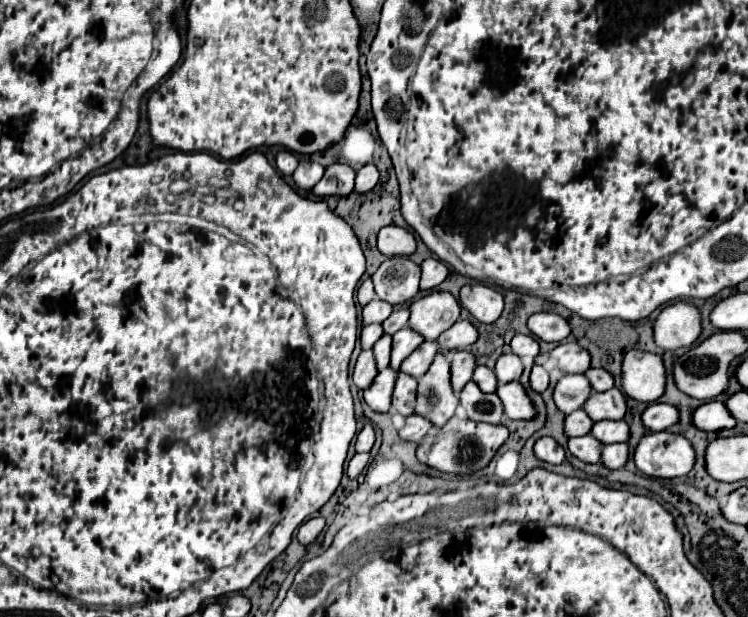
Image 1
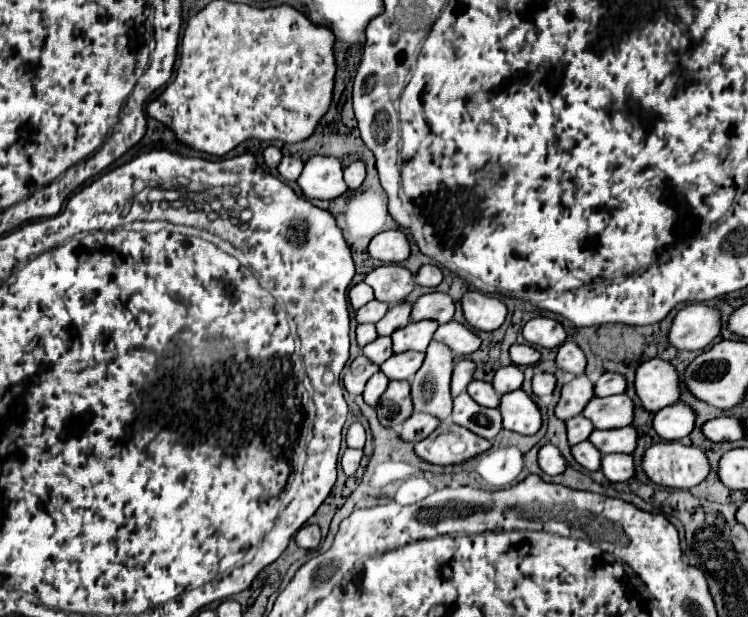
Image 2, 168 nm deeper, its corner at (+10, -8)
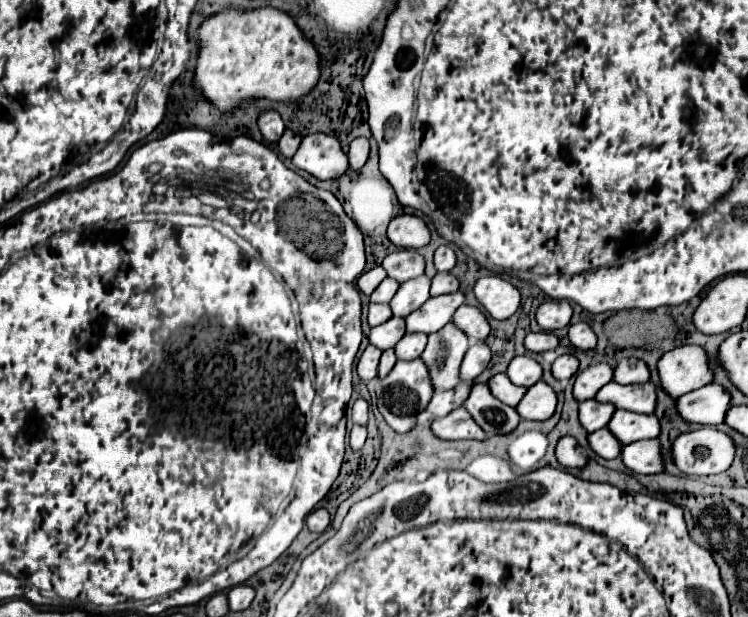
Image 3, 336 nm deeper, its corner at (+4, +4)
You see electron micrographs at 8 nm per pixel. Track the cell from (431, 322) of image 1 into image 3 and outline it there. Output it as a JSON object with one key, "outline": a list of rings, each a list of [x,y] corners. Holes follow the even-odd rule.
{"outline":[[[436,274],[432,278],[432,288],[430,288],[430,296],[442,296],[442,294],[450,294],[458,290],[458,280],[452,274]]]}

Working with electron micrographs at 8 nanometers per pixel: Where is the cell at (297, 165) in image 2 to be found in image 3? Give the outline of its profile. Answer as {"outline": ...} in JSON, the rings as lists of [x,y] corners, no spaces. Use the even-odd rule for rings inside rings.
{"outline":[[[286,130],[284,136],[282,136],[280,142],[278,142],[280,154],[282,154],[284,158],[292,158],[294,152],[296,152],[296,148],[300,148],[300,142],[302,142],[302,138],[300,138],[298,134],[294,134],[292,130]]]}

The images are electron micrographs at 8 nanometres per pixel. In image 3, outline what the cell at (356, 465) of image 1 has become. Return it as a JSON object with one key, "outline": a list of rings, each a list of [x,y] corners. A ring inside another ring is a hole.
{"outline":[[[354,426],[350,432],[350,448],[360,450],[366,442],[366,426]]]}

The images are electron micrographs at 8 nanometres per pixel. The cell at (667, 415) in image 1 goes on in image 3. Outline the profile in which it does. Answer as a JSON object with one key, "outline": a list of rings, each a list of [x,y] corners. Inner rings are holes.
{"outline":[[[718,384],[692,390],[676,400],[676,410],[682,420],[692,424],[722,424],[730,408],[728,392]]]}

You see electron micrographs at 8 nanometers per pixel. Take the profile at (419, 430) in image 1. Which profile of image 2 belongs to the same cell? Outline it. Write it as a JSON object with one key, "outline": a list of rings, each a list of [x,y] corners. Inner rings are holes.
{"outline":[[[416,412],[416,414],[412,414],[412,416],[404,422],[400,436],[402,436],[402,440],[406,440],[406,442],[420,442],[420,440],[424,440],[428,434],[432,434],[432,432],[438,428],[438,424],[440,424],[440,420],[438,420],[436,416],[424,414],[424,412]]]}

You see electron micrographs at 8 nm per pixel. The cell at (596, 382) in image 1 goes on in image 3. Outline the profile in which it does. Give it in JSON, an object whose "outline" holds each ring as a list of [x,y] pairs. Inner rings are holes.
{"outline":[[[626,358],[620,360],[616,370],[614,370],[614,382],[618,384],[638,384],[638,382],[648,382],[650,372],[648,366],[638,360],[638,358]]]}

